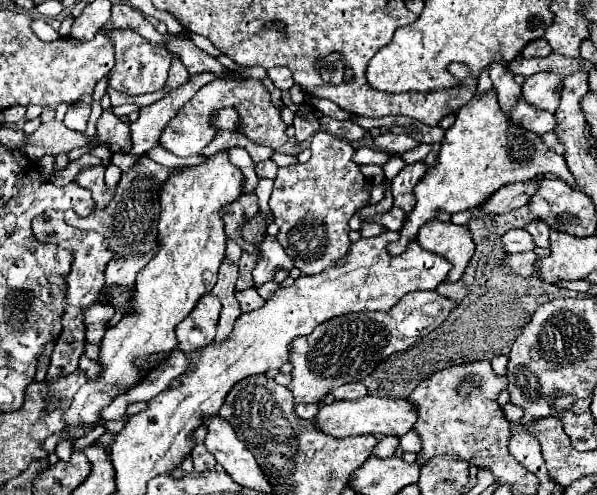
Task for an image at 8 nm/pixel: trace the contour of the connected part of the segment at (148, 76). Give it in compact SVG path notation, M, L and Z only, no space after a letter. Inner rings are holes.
M111 30L111 40L115 46L115 66L109 72L111 88L129 96L163 88L163 82L167 80L167 72L171 68L171 52L167 48L147 44L147 40L143 40L137 32L131 30Z

